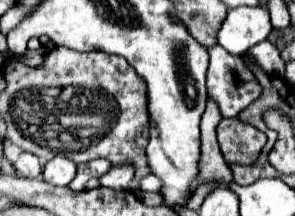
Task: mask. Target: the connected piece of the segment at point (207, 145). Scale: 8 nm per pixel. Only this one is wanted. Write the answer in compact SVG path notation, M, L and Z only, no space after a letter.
M207 102L207 108L201 116L201 160L199 160L199 174L195 178L195 182L191 184L191 194L199 188L199 184L203 182L221 182L221 184L229 184L233 180L231 168L225 162L219 144L217 144L217 136L215 136L215 128L219 122L219 110L215 110L215 106L211 106L211 102Z

